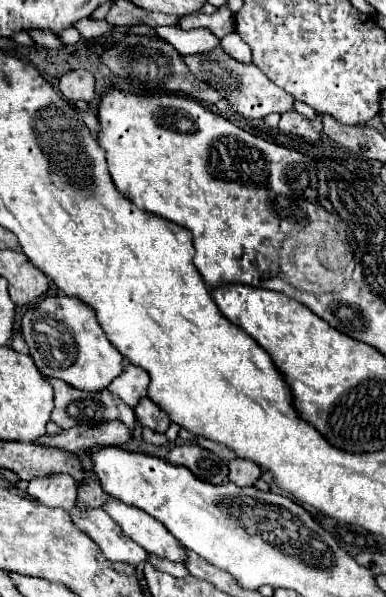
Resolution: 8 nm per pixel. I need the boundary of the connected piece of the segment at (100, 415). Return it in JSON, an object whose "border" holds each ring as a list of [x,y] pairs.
{"border":[[[48,378],[48,382],[54,388],[52,420],[60,428],[72,428],[72,426],[92,428],[94,424],[104,424],[106,420],[120,420],[122,424],[126,424],[130,428],[130,432],[136,430],[134,410],[128,404],[122,404],[122,400],[118,400],[118,396],[114,396],[112,392],[108,392],[108,390],[106,392],[78,392],[78,388],[70,388],[70,384],[66,384],[64,380]]]}

